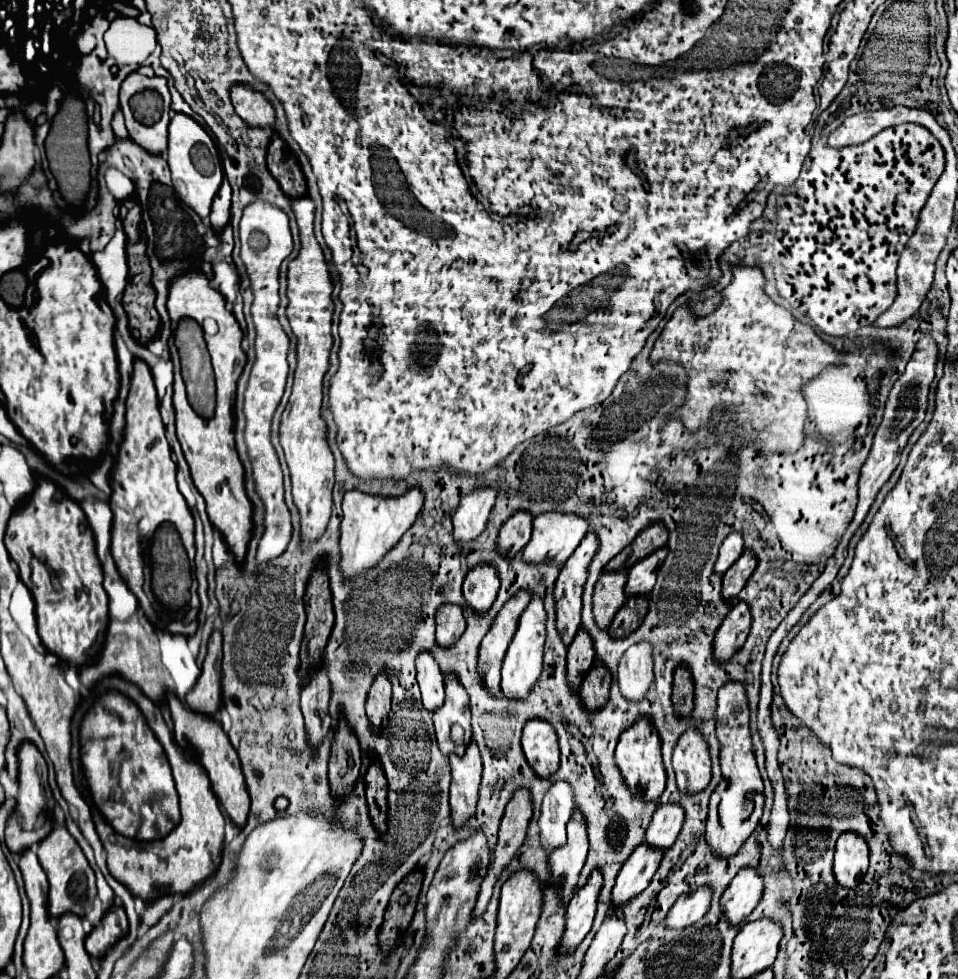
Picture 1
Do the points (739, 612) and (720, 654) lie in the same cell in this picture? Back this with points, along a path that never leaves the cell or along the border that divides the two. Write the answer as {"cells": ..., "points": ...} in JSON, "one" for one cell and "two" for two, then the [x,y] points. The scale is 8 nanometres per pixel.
{"cells":"one","points":[[732,632]]}

